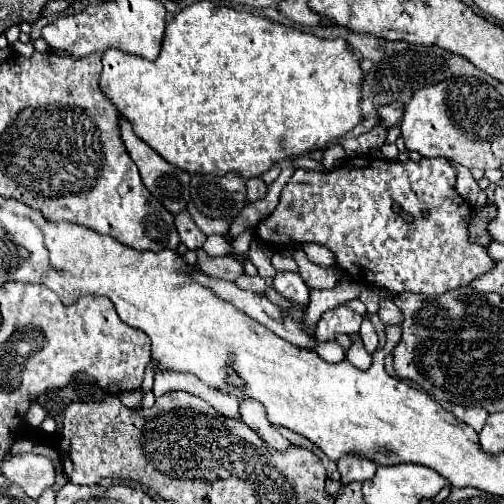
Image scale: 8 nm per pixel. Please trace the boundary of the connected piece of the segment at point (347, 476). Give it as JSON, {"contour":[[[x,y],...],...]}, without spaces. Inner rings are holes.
{"contour":[[[348,455],[338,461],[340,471],[340,483],[354,483],[354,481],[368,481],[376,473],[376,463],[370,459],[360,459],[356,455]]]}

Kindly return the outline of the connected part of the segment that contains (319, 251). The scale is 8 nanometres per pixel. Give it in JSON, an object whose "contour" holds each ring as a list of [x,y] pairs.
{"contour":[[[308,243],[304,245],[304,253],[308,255],[308,259],[316,265],[322,265],[322,267],[332,267],[334,265],[334,255],[330,249],[322,247],[322,245],[316,245],[316,243]]]}

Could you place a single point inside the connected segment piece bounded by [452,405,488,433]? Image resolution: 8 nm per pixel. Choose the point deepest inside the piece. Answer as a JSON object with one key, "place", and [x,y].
{"place":[475,416]}

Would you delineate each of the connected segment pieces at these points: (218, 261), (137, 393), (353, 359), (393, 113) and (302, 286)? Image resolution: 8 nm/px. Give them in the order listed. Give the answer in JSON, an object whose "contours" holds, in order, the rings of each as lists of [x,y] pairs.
{"contours":[[[[202,249],[196,251],[198,253],[198,267],[216,279],[224,279],[224,281],[234,281],[236,277],[244,275],[244,267],[242,263],[232,257],[232,255],[224,255],[224,257],[208,257]]],[[[140,388],[132,391],[122,392],[118,395],[123,405],[129,408],[137,408],[140,406],[144,393]]],[[[354,337],[354,339],[352,339],[352,345],[350,345],[346,357],[348,357],[348,361],[350,361],[352,365],[356,365],[358,369],[368,369],[368,367],[372,365],[372,355],[368,355],[368,351],[364,349],[360,337]]],[[[398,103],[382,105],[382,107],[378,107],[378,119],[380,119],[382,127],[390,129],[390,127],[400,123],[400,119],[402,119],[402,107]]],[[[288,271],[286,273],[276,273],[274,289],[280,295],[284,295],[284,299],[288,299],[290,303],[296,303],[302,309],[308,307],[310,289],[306,287],[306,283],[302,281],[302,277],[298,273],[288,273]]]]}

